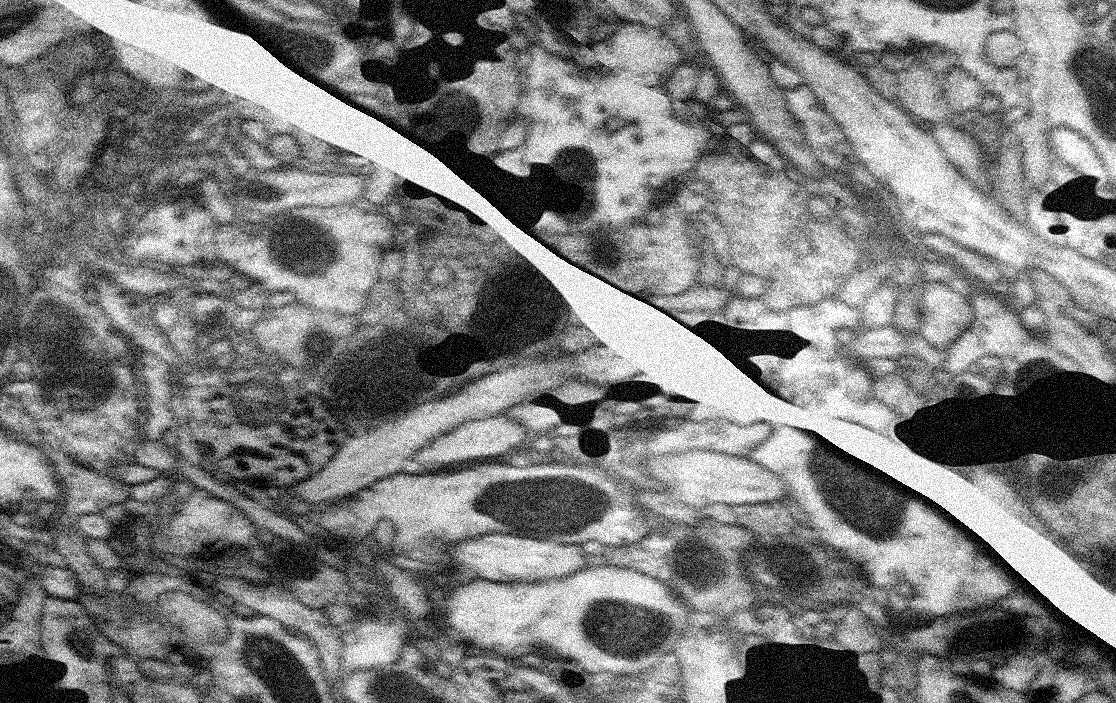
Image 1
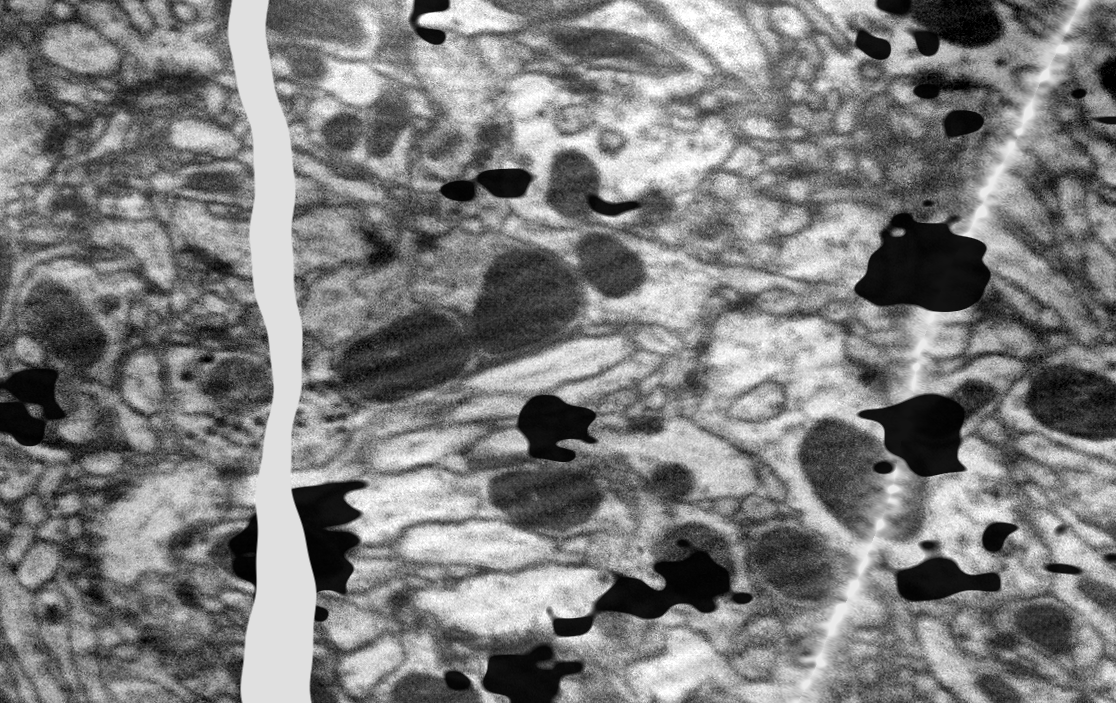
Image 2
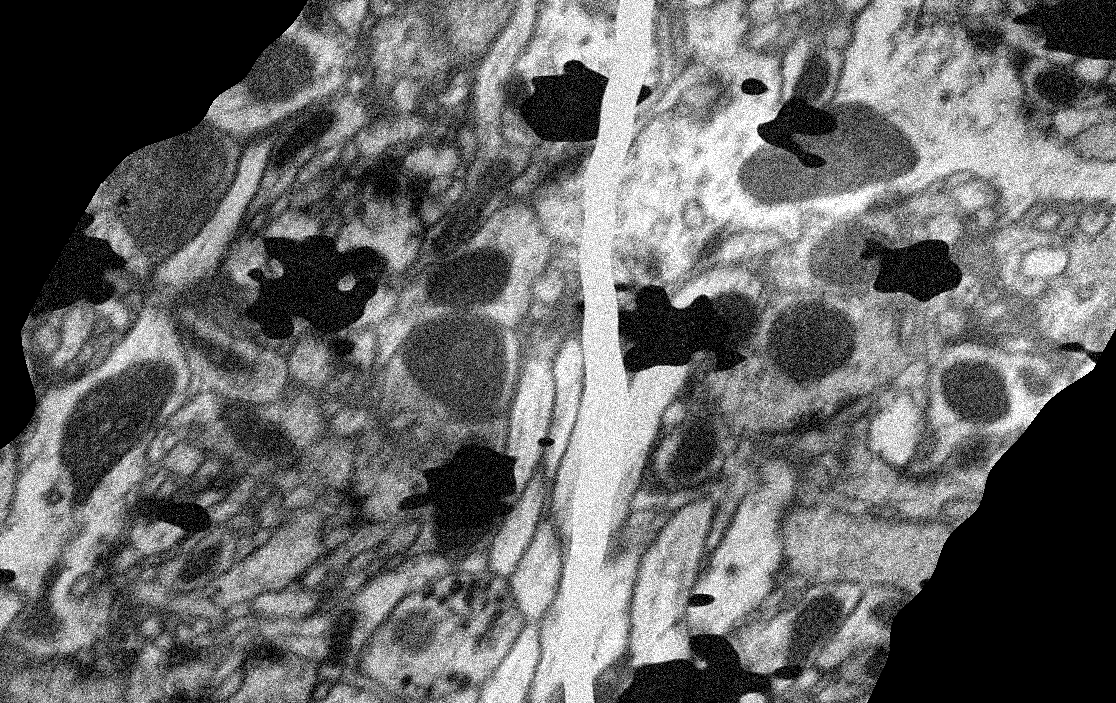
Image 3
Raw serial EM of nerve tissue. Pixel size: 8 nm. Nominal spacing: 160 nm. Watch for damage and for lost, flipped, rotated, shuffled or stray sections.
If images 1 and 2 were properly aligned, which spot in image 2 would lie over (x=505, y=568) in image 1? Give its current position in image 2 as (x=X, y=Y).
(x=511, y=562)

